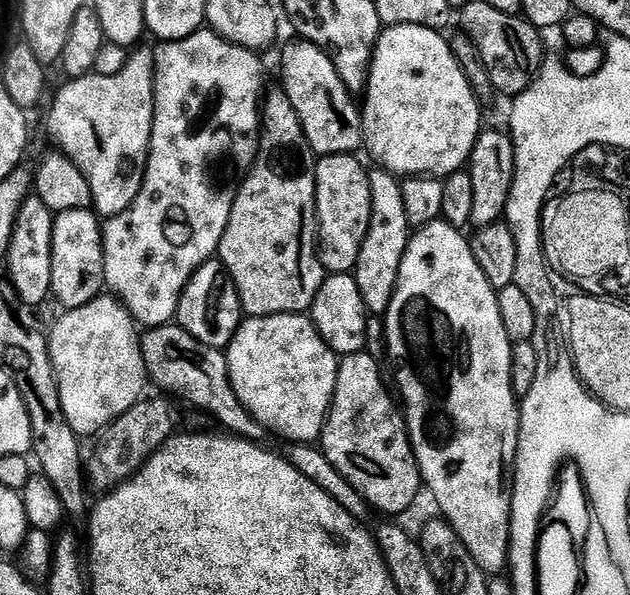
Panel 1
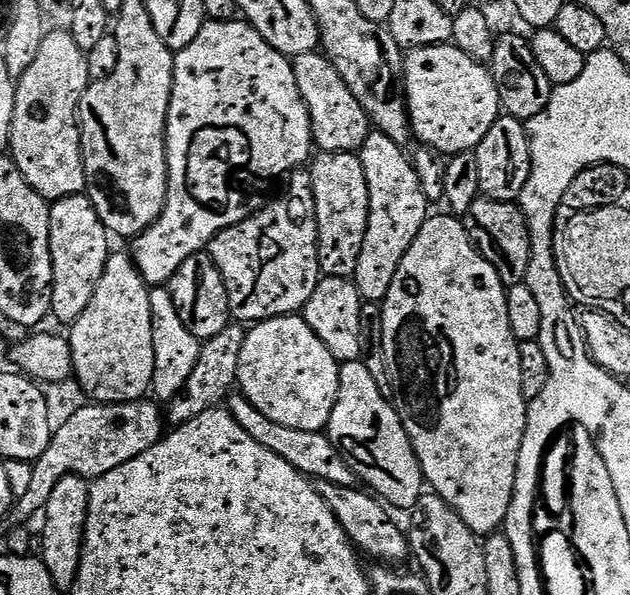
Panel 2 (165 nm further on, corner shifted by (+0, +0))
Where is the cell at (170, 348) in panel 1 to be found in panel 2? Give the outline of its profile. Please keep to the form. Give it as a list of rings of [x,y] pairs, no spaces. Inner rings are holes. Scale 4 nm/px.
[[[236,394],[231,397],[230,411],[232,417],[239,422],[266,450],[274,450],[290,466],[294,466],[303,476],[319,482],[325,480],[338,486],[347,488],[357,487],[358,481],[354,470],[344,461],[344,455],[334,447],[330,438],[324,432],[311,432],[310,430],[290,430],[286,426],[278,426],[278,422],[270,422],[262,410],[254,410],[254,406],[244,397],[243,394]]]

